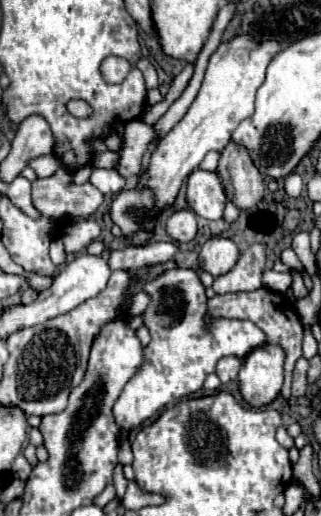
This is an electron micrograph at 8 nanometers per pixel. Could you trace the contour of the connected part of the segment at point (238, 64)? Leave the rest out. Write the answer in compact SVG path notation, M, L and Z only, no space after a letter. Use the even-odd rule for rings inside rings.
M246 35L220 43L220 47L210 57L202 87L194 103L190 105L188 113L164 135L164 139L160 141L158 149L150 159L148 173L136 185L136 187L152 185L158 201L156 209L150 211L152 215L170 207L174 203L174 197L178 195L180 185L200 165L204 155L208 151L222 151L228 145L236 125L254 113L256 89L262 85L266 67L278 51L280 51L278 43L274 41L254 43Z

